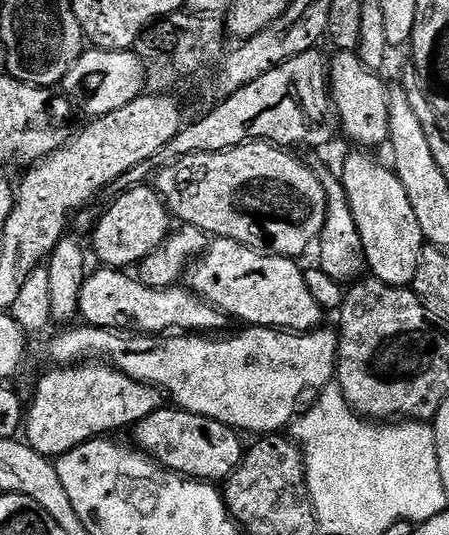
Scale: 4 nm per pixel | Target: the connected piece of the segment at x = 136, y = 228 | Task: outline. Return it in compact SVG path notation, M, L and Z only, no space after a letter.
M153 186L131 187L115 196L114 204L102 216L98 215L93 224L94 255L103 268L130 269L161 247L170 236L172 216Z

